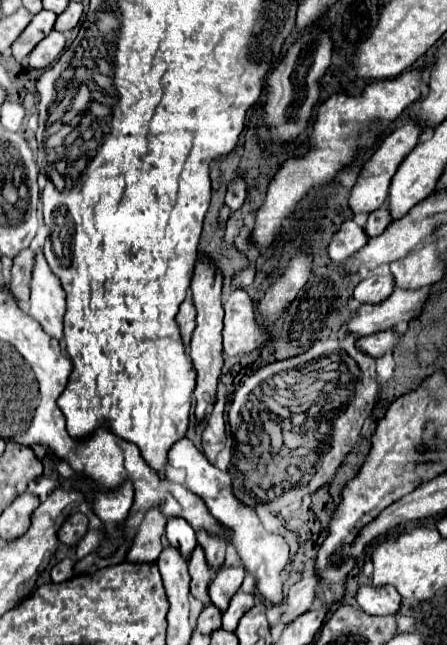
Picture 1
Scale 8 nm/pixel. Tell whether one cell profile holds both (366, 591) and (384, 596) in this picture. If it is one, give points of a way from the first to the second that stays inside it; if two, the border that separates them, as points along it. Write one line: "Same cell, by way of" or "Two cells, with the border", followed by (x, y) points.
Same cell, by way of (371, 604)

